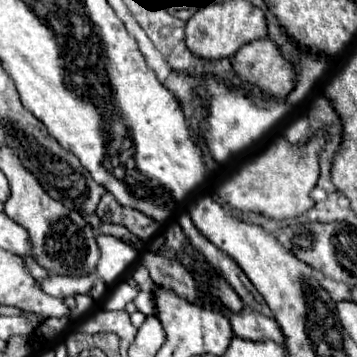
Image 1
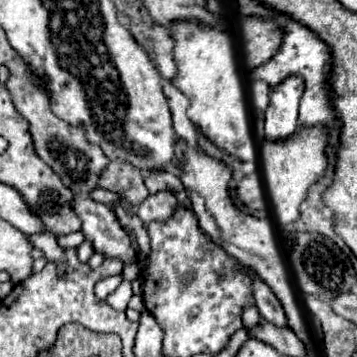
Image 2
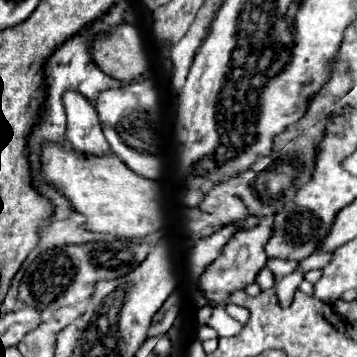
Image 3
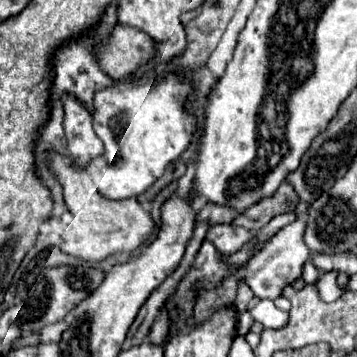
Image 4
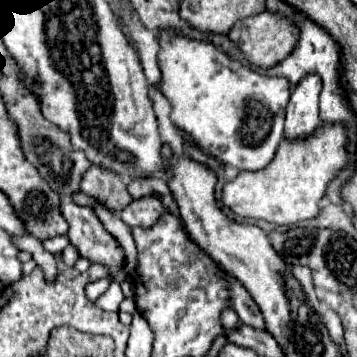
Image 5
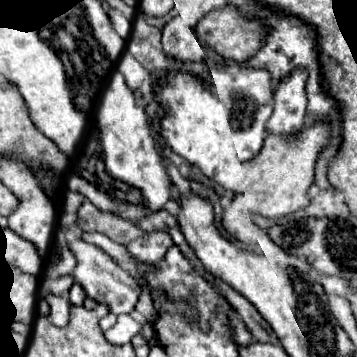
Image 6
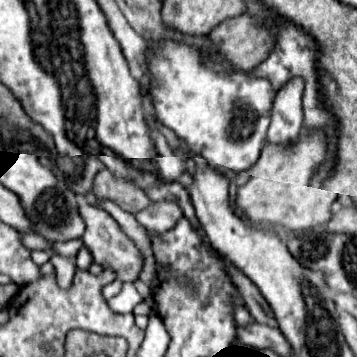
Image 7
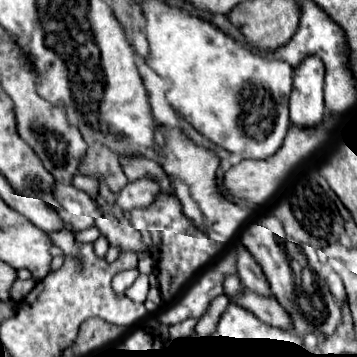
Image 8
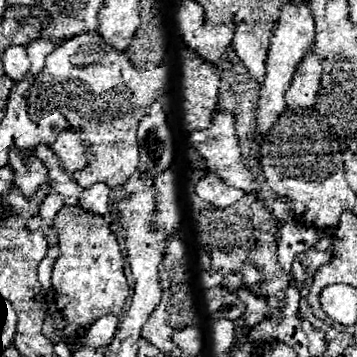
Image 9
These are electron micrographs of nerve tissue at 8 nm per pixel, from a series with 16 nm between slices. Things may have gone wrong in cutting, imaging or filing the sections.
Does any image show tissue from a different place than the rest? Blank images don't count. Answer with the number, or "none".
9

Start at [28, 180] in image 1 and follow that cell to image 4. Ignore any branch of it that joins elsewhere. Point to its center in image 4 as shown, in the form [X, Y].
[338, 222]

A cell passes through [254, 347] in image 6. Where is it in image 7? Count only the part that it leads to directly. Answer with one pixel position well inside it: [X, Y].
[257, 336]

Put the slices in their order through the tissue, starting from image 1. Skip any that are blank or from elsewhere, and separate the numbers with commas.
1, 4, 6, 7, 3, 5, 2, 8

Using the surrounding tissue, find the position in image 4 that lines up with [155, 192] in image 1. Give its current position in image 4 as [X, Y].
[240, 184]

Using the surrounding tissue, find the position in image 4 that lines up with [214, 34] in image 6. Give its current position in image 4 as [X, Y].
[134, 50]

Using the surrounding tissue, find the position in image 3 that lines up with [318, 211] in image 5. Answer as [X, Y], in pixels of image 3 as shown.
[83, 224]

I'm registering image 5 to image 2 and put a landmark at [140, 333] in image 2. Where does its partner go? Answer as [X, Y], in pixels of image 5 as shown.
[133, 335]

